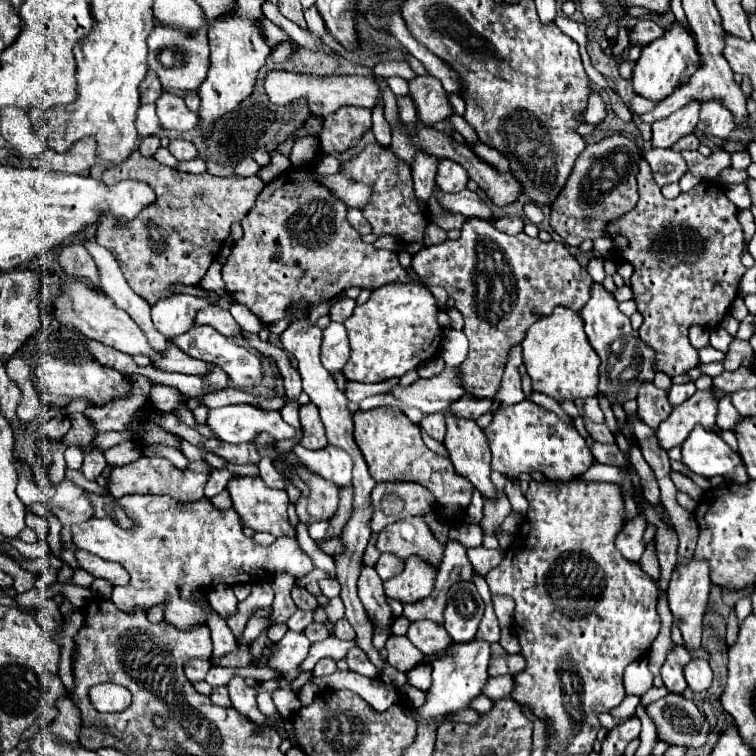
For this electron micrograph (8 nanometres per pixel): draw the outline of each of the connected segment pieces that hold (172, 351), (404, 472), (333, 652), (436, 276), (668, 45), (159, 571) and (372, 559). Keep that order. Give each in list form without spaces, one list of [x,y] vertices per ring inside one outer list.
[[[168,346],[168,354],[160,358],[158,368],[180,374],[196,374],[196,376],[204,376],[212,370],[212,366],[204,366],[204,362],[196,362],[196,358],[188,358],[186,354],[180,354],[176,346]]]
[[[374,408],[374,410],[366,410],[366,412],[358,410],[352,418],[354,418],[356,444],[358,444],[362,456],[366,460],[366,464],[368,464],[370,476],[376,482],[416,482],[416,484],[422,484],[424,488],[428,488],[434,494],[434,498],[436,498],[436,514],[442,518],[444,524],[452,526],[452,524],[464,520],[466,510],[468,510],[470,500],[472,500],[474,486],[466,478],[460,478],[458,474],[454,474],[450,458],[438,456],[438,454],[434,454],[432,450],[426,448],[426,444],[422,442],[422,436],[420,436],[420,428],[416,424],[412,424],[398,408]]]
[[[332,636],[326,638],[324,642],[312,644],[308,658],[306,658],[306,660],[302,662],[302,666],[300,666],[300,672],[312,672],[314,664],[316,664],[320,658],[334,658],[334,660],[340,660],[340,658],[346,656],[346,652],[348,652],[352,646],[356,646],[356,644],[352,644],[352,642],[342,642],[342,640],[332,638]]]
[[[470,218],[462,226],[460,240],[424,247],[414,254],[412,270],[428,286],[442,286],[464,316],[470,352],[460,370],[464,390],[474,398],[496,394],[508,352],[524,340],[530,324],[552,314],[556,306],[580,312],[594,284],[562,242],[542,242],[524,232],[508,236],[480,218]]]
[[[680,24],[670,26],[670,30],[664,32],[664,38],[650,42],[642,48],[642,54],[638,62],[634,64],[632,72],[632,86],[634,92],[648,100],[664,100],[670,96],[678,86],[688,82],[688,78],[698,70],[698,52],[696,42],[692,34],[688,34]]]
[[[88,492],[88,498],[92,498],[96,514],[84,524],[74,524],[71,527],[72,542],[76,544],[76,548],[96,554],[102,560],[118,562],[128,570],[130,584],[114,587],[111,595],[111,600],[118,606],[118,610],[126,614],[132,614],[136,608],[148,612],[154,606],[164,606],[164,622],[172,624],[178,630],[192,630],[194,626],[202,626],[208,622],[208,614],[212,610],[208,606],[208,592],[218,584],[234,586],[266,582],[270,574],[278,570],[286,570],[292,576],[300,578],[314,570],[312,560],[300,550],[296,538],[278,538],[270,546],[260,546],[252,538],[244,536],[244,524],[234,508],[218,510],[208,498],[200,498],[188,504],[176,502],[168,496],[112,498],[110,494],[100,496]]]
[[[374,533],[371,534],[370,542],[366,547],[366,551],[363,556],[364,564],[369,565],[371,567],[375,566],[381,554],[379,551],[377,551],[377,548],[375,547],[377,538],[378,538],[377,534]]]

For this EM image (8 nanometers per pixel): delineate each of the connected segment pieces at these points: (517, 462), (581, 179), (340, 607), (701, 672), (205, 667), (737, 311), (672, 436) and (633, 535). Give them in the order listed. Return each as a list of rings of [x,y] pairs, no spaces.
[[[528,400],[496,412],[492,424],[484,428],[484,434],[492,452],[492,470],[506,478],[540,472],[548,480],[568,480],[584,474],[592,466],[592,454],[576,428]]]
[[[622,134],[608,136],[598,144],[584,148],[568,182],[550,208],[550,226],[566,246],[578,246],[592,238],[592,232],[602,232],[612,218],[618,218],[636,206],[638,188],[634,176],[640,158],[640,148]]]
[[[340,598],[328,600],[328,604],[324,606],[324,610],[326,610],[326,614],[328,614],[330,624],[334,624],[334,622],[340,620],[340,618],[344,618],[344,604],[340,602]]]
[[[690,660],[684,666],[684,678],[688,682],[688,688],[694,692],[704,692],[712,684],[712,670],[708,666],[708,660]]]
[[[190,660],[184,664],[184,674],[190,682],[198,682],[204,680],[206,672],[210,670],[210,662],[208,660]]]
[[[738,296],[730,308],[730,314],[739,321],[742,321],[748,314],[749,311],[745,306],[743,298]]]
[[[710,390],[696,392],[692,398],[688,398],[688,402],[676,406],[672,414],[660,424],[660,428],[656,430],[658,446],[666,452],[674,446],[680,446],[696,424],[712,430],[716,426],[716,410],[718,400],[712,396]]]
[[[632,518],[632,520],[626,522],[624,530],[616,538],[616,548],[632,564],[638,564],[640,556],[644,554],[644,548],[646,548],[646,544],[642,542],[644,528],[646,528],[646,520]]]

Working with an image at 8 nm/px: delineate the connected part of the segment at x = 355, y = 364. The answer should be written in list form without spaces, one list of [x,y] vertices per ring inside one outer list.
[[[396,282],[372,290],[370,300],[356,306],[354,314],[344,322],[352,348],[344,376],[356,382],[384,382],[416,370],[440,350],[442,328],[436,322],[436,314],[434,296],[420,284]]]

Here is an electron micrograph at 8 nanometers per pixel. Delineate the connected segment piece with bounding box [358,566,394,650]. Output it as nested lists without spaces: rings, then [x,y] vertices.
[[[362,566],[362,574],[358,578],[358,596],[364,604],[364,610],[368,612],[368,618],[372,618],[372,626],[374,626],[374,646],[378,650],[382,650],[388,642],[388,638],[392,636],[390,626],[394,622],[392,610],[386,602],[384,590],[382,590],[382,580],[376,574],[374,568]]]

